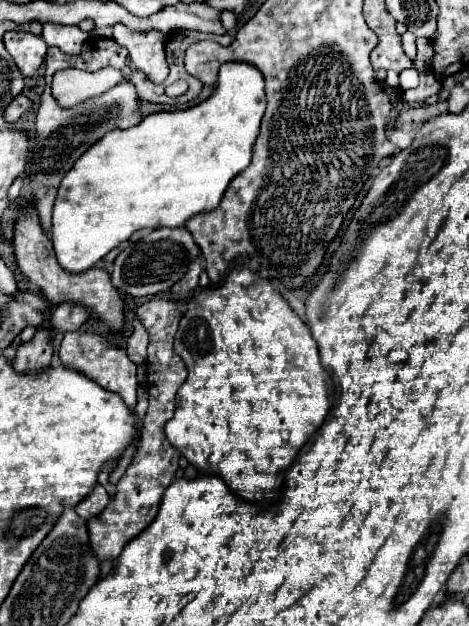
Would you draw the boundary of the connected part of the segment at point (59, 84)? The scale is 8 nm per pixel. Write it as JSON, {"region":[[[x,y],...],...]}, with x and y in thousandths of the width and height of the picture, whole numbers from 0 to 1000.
{"region":[[[215,109],[207,115],[177,115],[177,112],[134,112],[122,115],[109,134],[117,160],[134,173],[151,173],[186,157],[215,153],[241,137],[258,131],[258,115],[245,109]]]}

